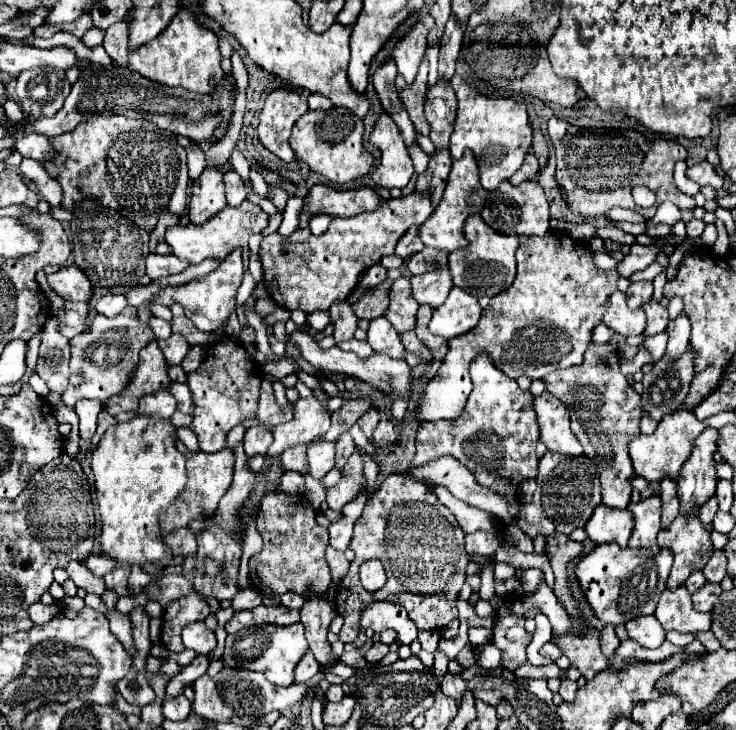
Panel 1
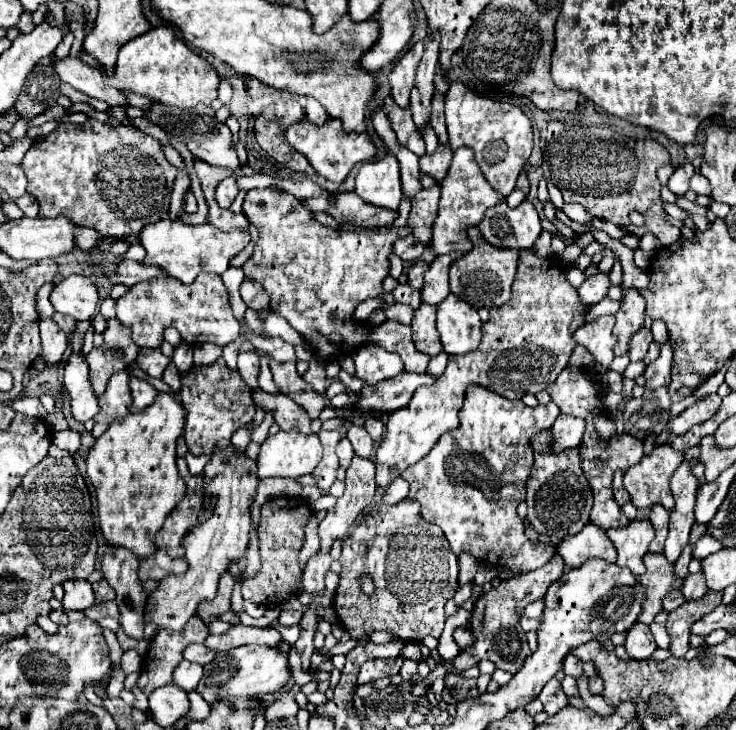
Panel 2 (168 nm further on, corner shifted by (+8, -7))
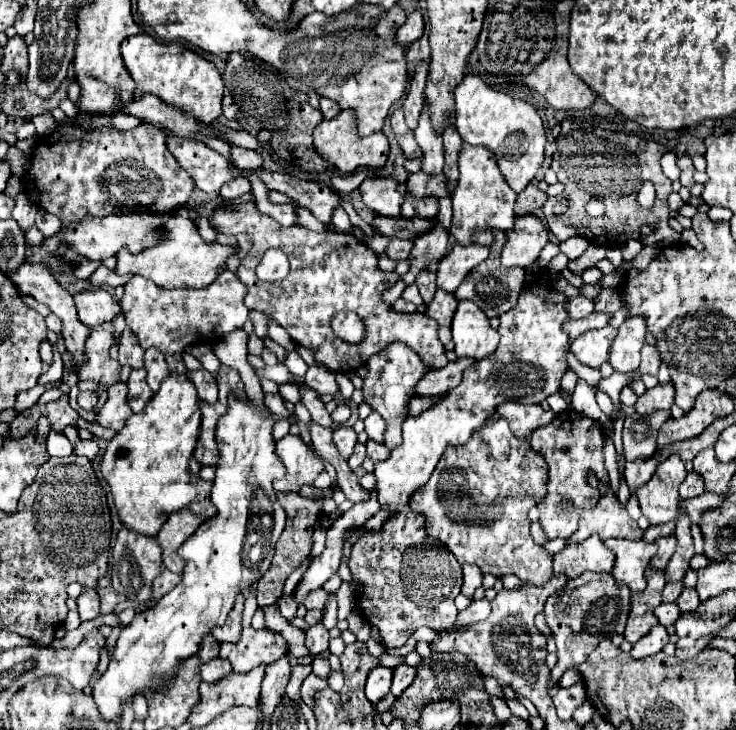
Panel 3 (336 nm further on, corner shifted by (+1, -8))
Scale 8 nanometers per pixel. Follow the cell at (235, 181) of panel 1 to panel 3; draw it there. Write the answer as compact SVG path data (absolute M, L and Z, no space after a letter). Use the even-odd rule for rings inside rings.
M234 178L234 180L230 180L230 182L226 182L222 186L220 196L224 200L236 200L236 198L240 198L246 192L250 192L250 182L246 178Z

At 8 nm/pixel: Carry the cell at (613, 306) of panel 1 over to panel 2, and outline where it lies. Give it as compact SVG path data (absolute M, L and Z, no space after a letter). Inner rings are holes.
M605 315L593 323L581 325L573 335L573 339L579 345L585 345L591 351L591 355L595 357L595 361L601 363L603 367L609 367L615 357L613 355L613 347L615 347L613 325L615 325L615 317Z

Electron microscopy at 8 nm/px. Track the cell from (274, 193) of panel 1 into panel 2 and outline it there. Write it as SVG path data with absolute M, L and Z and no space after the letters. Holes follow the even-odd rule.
M271 187L247 191L247 197L243 201L243 213L249 219L249 223L253 223L259 229L257 247L255 247L251 259L243 265L245 277L255 279L263 285L263 289L271 297L271 303L269 303L271 311L281 315L283 319L287 319L287 323L305 337L309 347L319 357L333 359L337 353L343 355L367 341L373 341L373 343L379 343L383 349L397 353L405 363L405 371L425 373L431 357L423 355L415 349L415 345L411 341L411 327L399 325L397 321L385 321L377 329L357 329L357 321L353 319L353 311L361 301L369 299L369 297L379 297L383 293L381 283L389 273L389 255L393 251L393 243L395 243L395 239L409 235L411 227L407 227L407 225L393 227L391 225L391 227L379 227L379 229L337 231L337 229L321 225L311 213L303 211L303 205L297 197L293 197L291 193L285 193L281 189L271 189ZM331 311L337 313L335 319L331 317ZM319 339L331 339L329 351L323 351L317 347Z

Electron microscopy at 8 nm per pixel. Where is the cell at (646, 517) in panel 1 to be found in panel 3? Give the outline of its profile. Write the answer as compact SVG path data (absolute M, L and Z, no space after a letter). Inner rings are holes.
M610 538L604 542L604 546L608 546L616 556L612 568L614 580L626 584L630 592L642 592L642 588L646 588L644 570L656 552L656 544L646 544L644 540L634 542Z

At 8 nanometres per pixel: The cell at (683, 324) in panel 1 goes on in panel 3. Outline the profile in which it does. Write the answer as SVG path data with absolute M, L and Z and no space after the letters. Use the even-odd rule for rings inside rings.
M658 384L652 390L646 390L638 402L636 402L636 414L638 416L648 416L656 410L670 410L674 404L674 386L672 384Z

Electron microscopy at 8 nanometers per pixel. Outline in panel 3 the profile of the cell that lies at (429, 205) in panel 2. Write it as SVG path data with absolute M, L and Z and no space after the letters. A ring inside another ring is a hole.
M432 220L432 222L434 222L434 228L428 234L414 238L414 248L408 256L410 270L402 278L406 284L412 284L422 270L426 270L432 262L440 262L446 256L448 232L440 226L438 220Z

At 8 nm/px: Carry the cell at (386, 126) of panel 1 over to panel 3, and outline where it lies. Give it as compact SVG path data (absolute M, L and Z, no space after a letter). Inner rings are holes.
M366 178L358 190L362 194L362 202L376 216L400 216L404 186L392 178Z

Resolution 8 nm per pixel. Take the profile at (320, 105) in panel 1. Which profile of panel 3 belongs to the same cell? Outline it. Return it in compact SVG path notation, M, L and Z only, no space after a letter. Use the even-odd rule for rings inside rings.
M320 98L320 110L322 110L322 114L324 114L326 120L332 120L332 118L336 118L340 114L338 104L332 102L332 100L328 100L328 98Z

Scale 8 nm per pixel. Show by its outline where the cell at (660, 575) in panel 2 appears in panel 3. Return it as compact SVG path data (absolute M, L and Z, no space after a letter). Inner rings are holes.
M650 568L646 570L646 590L632 596L630 616L628 616L626 630L624 630L624 638L628 642L636 644L642 636L650 632L652 626L658 624L654 616L654 608L660 604L664 584L666 584L664 572L656 572Z

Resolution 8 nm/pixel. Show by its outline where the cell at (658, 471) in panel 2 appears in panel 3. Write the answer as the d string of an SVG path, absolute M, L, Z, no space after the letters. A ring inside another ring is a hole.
M672 454L668 460L658 464L650 482L638 490L642 514L650 520L650 524L664 524L678 518L678 486L684 482L684 478L684 462Z

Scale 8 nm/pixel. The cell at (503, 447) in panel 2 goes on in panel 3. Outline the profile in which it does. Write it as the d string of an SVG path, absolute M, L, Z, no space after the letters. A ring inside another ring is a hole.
M504 418L496 420L494 424L484 424L474 436L458 448L448 448L440 458L436 470L432 472L430 480L414 492L410 500L410 508L426 518L426 532L434 540L440 540L460 564L476 564L482 574L492 574L494 578L502 578L506 574L514 574L524 582L532 584L546 584L552 578L552 554L548 554L540 544L536 544L530 536L530 520L528 510L536 506L540 500L546 498L546 484L548 484L548 466L538 456L528 440L518 440ZM450 500L470 500L480 506L502 506L504 516L502 524L498 526L468 526L456 524L450 518Z

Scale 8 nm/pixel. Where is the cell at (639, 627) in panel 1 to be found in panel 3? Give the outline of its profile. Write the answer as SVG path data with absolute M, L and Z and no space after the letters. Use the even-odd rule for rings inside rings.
M654 626L642 640L638 640L632 650L630 650L630 656L632 658L646 658L646 656L652 656L652 654L658 654L664 646L668 644L668 632L664 626Z

